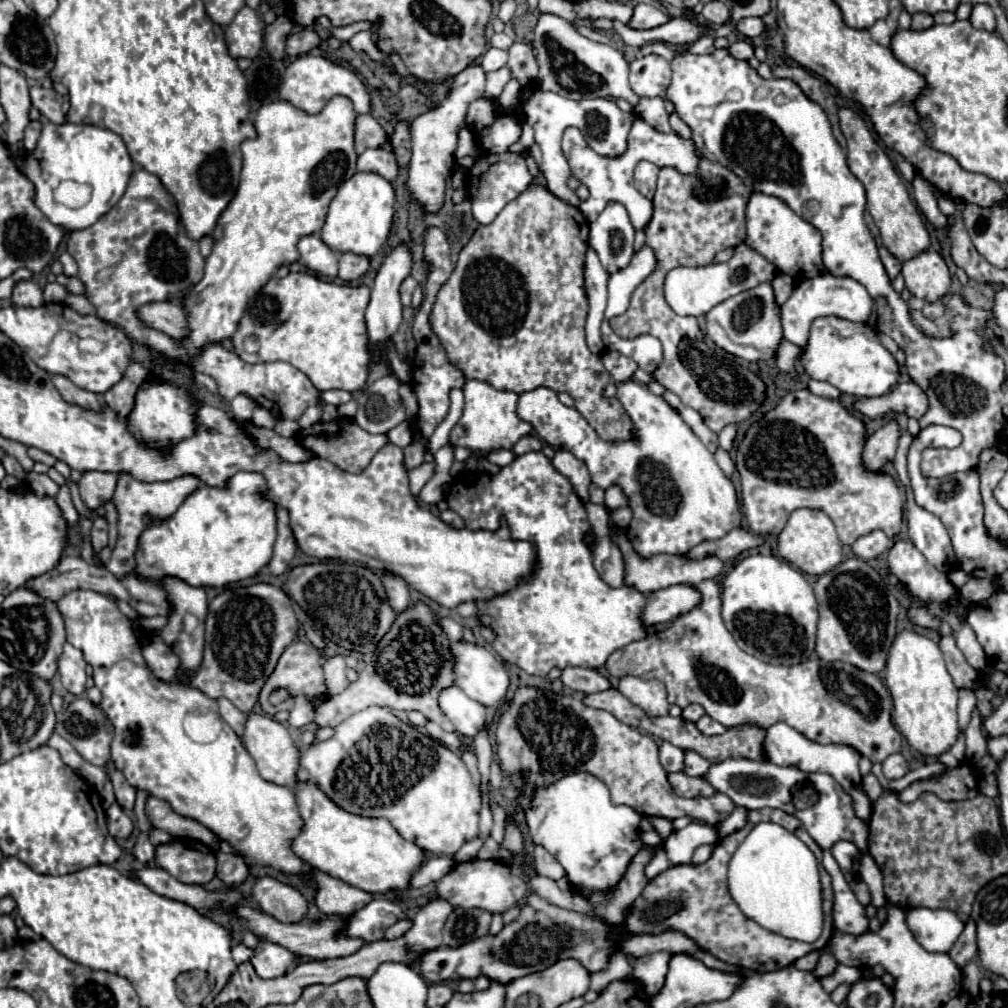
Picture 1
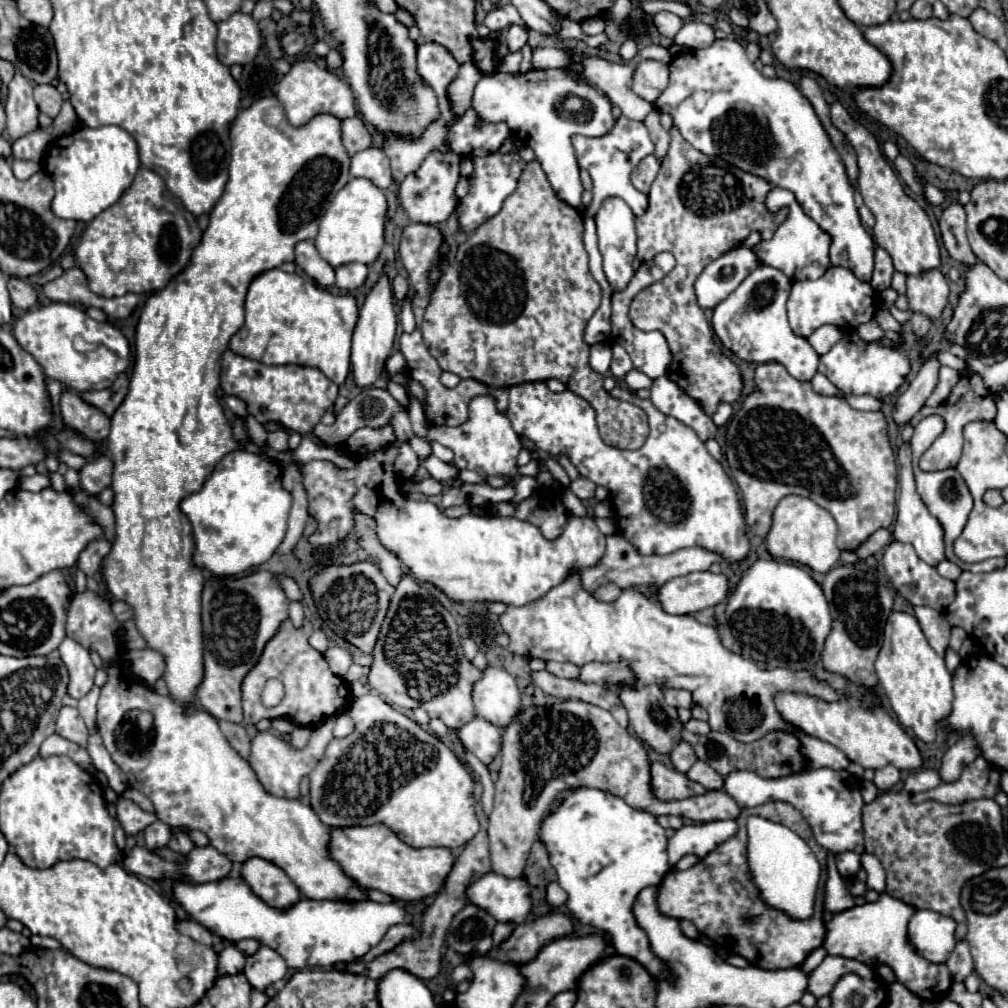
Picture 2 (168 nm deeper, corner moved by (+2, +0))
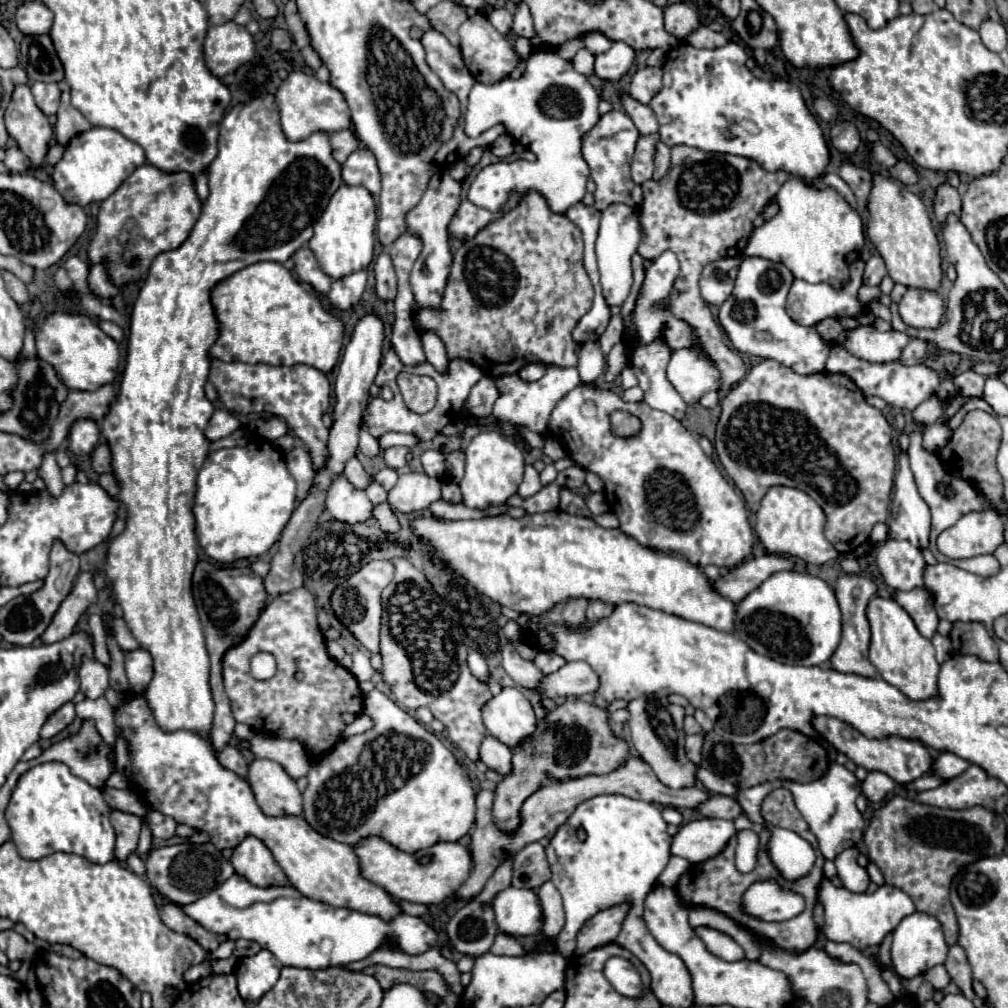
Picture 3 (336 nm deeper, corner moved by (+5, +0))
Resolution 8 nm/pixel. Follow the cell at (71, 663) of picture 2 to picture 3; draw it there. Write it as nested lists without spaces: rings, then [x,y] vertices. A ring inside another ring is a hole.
[[[83,657],[83,661],[81,661],[79,679],[81,679],[81,691],[89,699],[97,699],[97,697],[105,695],[105,691],[109,687],[107,667],[101,665],[99,661],[91,661],[87,657]]]

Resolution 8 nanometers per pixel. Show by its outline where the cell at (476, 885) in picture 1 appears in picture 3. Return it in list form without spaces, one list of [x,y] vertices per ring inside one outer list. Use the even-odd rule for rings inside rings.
[[[509,887],[493,899],[499,931],[511,937],[539,935],[543,929],[543,913],[537,895],[531,889]]]

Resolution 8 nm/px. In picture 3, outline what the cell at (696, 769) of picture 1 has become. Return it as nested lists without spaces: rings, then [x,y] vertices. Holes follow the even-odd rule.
[[[699,769],[697,779],[699,779],[699,781],[705,785],[705,789],[711,791],[711,793],[729,795],[729,797],[737,795],[737,787],[735,787],[733,783],[729,783],[729,781],[723,779],[723,777],[717,777],[715,773],[711,773],[711,771],[707,771],[707,769]]]

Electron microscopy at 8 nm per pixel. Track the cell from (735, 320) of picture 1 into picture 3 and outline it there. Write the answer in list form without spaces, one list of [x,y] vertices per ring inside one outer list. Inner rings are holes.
[[[743,255],[735,279],[735,289],[731,297],[719,307],[719,323],[737,351],[761,359],[775,359],[799,375],[819,373],[825,369],[831,345],[817,333],[815,325],[797,325],[787,315],[785,301],[793,279],[793,273],[781,263]]]

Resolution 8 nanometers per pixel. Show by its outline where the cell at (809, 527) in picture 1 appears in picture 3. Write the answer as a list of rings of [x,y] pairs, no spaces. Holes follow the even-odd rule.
[[[785,485],[769,487],[765,497],[761,499],[759,511],[755,513],[755,533],[769,553],[797,557],[813,565],[823,565],[831,559],[837,559],[839,555],[835,547],[825,539],[823,527],[825,513],[817,505],[817,501],[813,501],[813,497],[809,497],[805,491]]]

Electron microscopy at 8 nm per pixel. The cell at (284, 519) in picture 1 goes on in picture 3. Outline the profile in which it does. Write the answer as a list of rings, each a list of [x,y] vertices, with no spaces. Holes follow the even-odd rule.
[[[295,447],[295,449],[285,457],[285,461],[287,461],[289,473],[291,473],[291,475],[295,477],[295,481],[297,481],[297,499],[301,501],[301,499],[307,495],[307,491],[309,491],[309,487],[311,487],[311,481],[313,481],[313,475],[315,475],[313,459],[311,459],[311,455],[309,455],[307,449]]]

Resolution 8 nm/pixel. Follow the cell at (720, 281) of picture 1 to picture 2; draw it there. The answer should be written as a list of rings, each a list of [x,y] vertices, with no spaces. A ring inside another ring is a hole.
[[[734,247],[712,261],[696,279],[694,291],[702,309],[714,309],[760,265],[752,249]]]

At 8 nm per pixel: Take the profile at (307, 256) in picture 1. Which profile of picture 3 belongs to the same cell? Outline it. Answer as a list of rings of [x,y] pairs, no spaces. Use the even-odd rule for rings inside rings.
[[[301,247],[293,255],[293,261],[295,261],[295,273],[297,273],[297,277],[303,283],[313,285],[313,289],[317,293],[321,293],[321,295],[327,295],[329,293],[331,277],[327,277],[321,271],[321,267],[319,267],[319,263],[317,263],[317,259],[315,259],[315,255],[313,255],[313,251],[309,247]]]

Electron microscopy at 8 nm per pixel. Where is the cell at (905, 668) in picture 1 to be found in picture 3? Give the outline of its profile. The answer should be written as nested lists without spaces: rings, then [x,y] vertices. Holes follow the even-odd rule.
[[[873,597],[867,605],[867,619],[871,625],[871,645],[869,645],[869,661],[877,667],[879,675],[909,699],[921,701],[929,699],[937,693],[937,675],[939,663],[935,661],[935,649],[929,639],[921,637],[913,619],[901,605],[893,599]]]

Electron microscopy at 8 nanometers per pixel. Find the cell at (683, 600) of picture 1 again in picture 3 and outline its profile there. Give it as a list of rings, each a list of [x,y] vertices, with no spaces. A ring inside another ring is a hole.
[[[763,555],[759,559],[747,559],[745,563],[727,571],[721,579],[715,581],[715,589],[733,603],[739,603],[745,595],[749,595],[765,577],[781,569],[795,569],[795,563],[789,557]]]

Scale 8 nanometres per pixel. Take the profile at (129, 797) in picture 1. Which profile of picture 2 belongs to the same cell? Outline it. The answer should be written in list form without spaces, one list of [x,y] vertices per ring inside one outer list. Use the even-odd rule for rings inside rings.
[[[124,795],[118,797],[116,815],[118,815],[118,821],[122,823],[126,835],[140,833],[140,831],[144,831],[152,821],[158,819],[156,813],[146,813],[146,811],[142,811],[132,799],[126,799]]]

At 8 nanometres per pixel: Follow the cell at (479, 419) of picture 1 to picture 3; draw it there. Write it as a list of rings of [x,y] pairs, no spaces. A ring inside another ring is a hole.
[[[493,431],[493,433],[479,433],[473,437],[473,441],[465,449],[467,463],[465,463],[465,475],[461,479],[461,495],[463,505],[485,509],[491,505],[505,505],[511,495],[517,493],[517,487],[523,481],[523,451],[517,445],[515,439],[507,439],[505,435]]]

